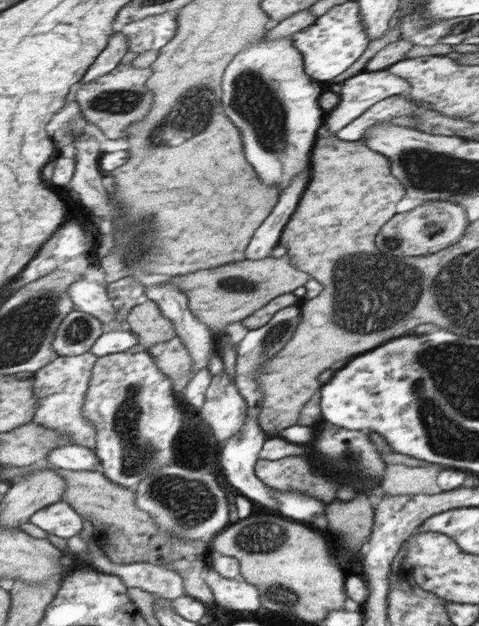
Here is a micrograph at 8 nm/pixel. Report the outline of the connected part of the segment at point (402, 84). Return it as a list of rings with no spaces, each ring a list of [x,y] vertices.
[[[388,69],[361,72],[353,78],[347,78],[341,86],[340,101],[335,110],[327,115],[324,126],[330,133],[337,133],[373,104],[407,92],[410,88],[411,84],[405,78],[391,74]]]

